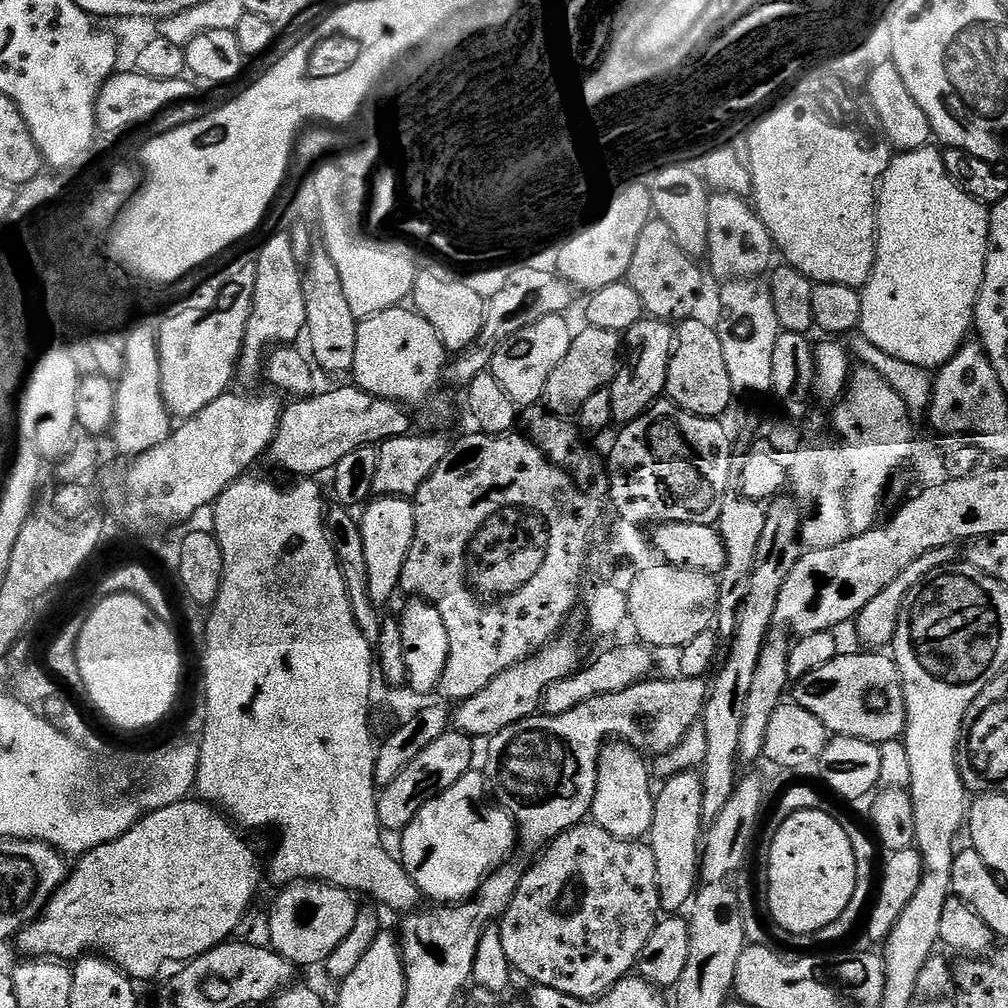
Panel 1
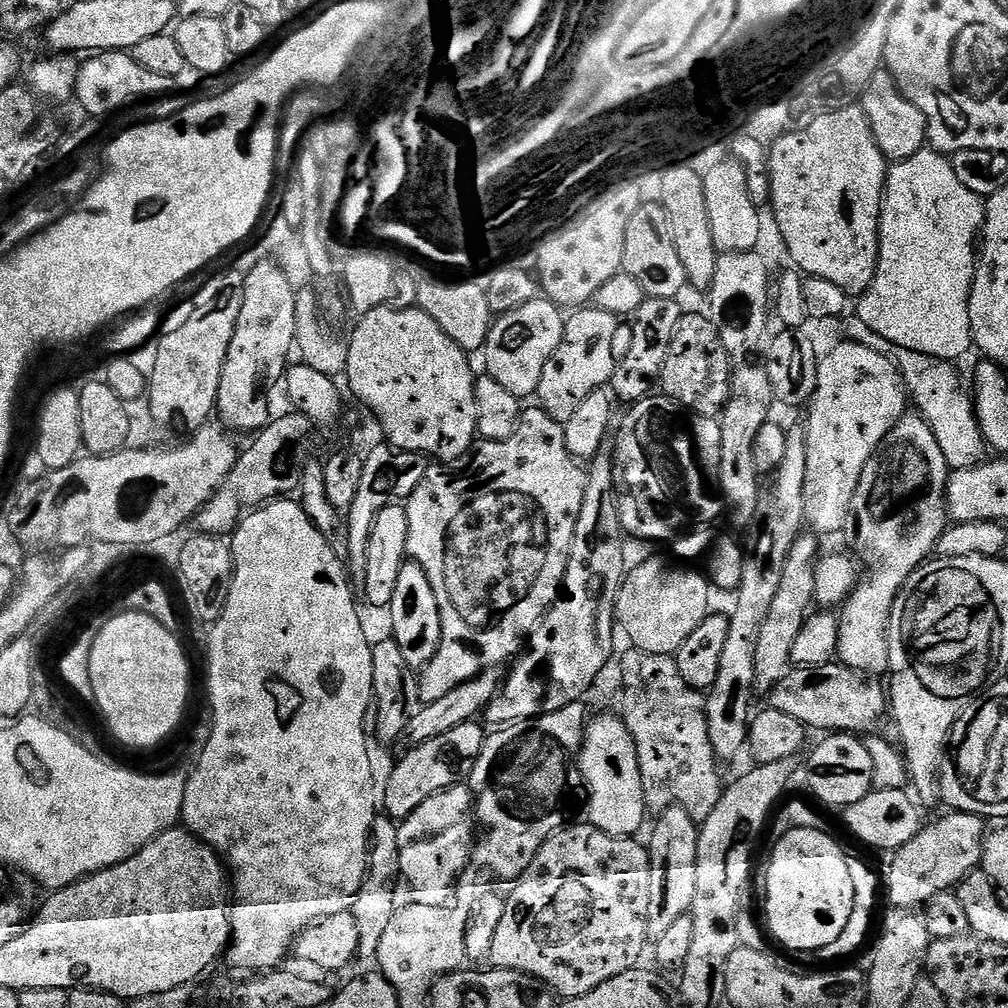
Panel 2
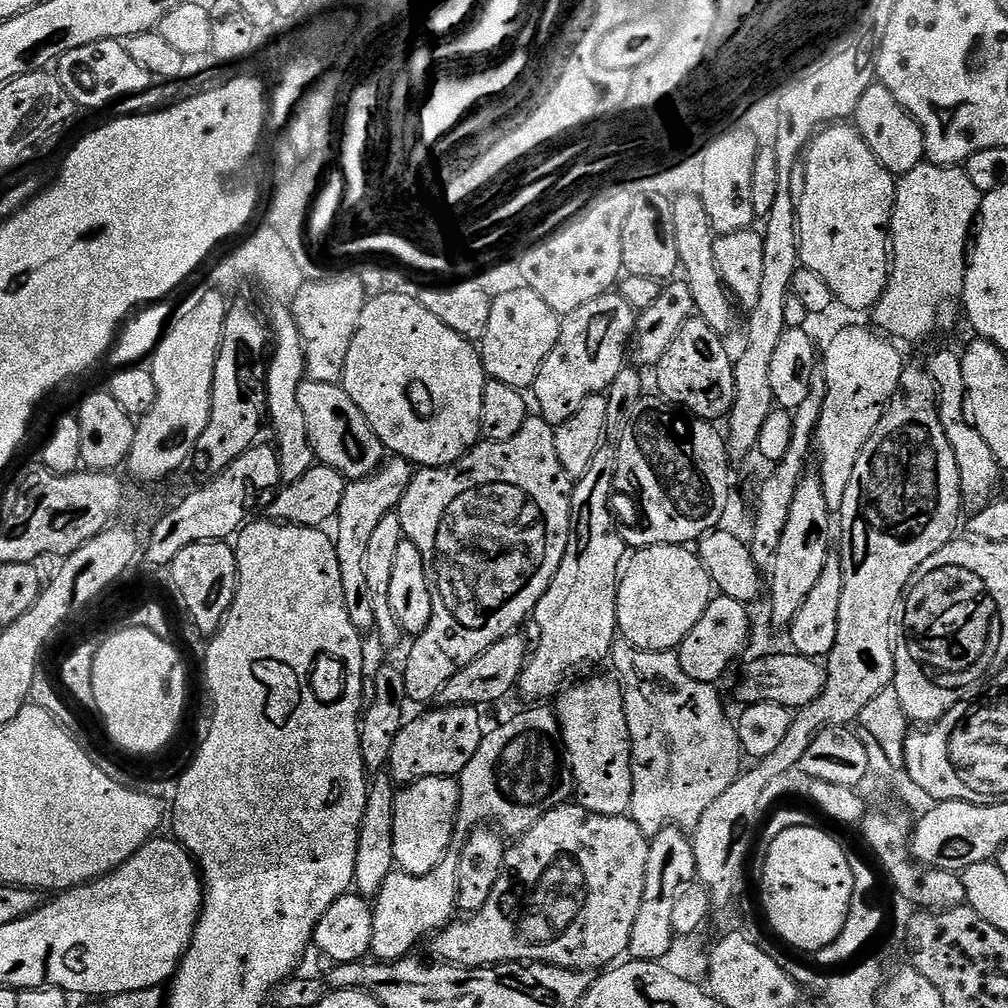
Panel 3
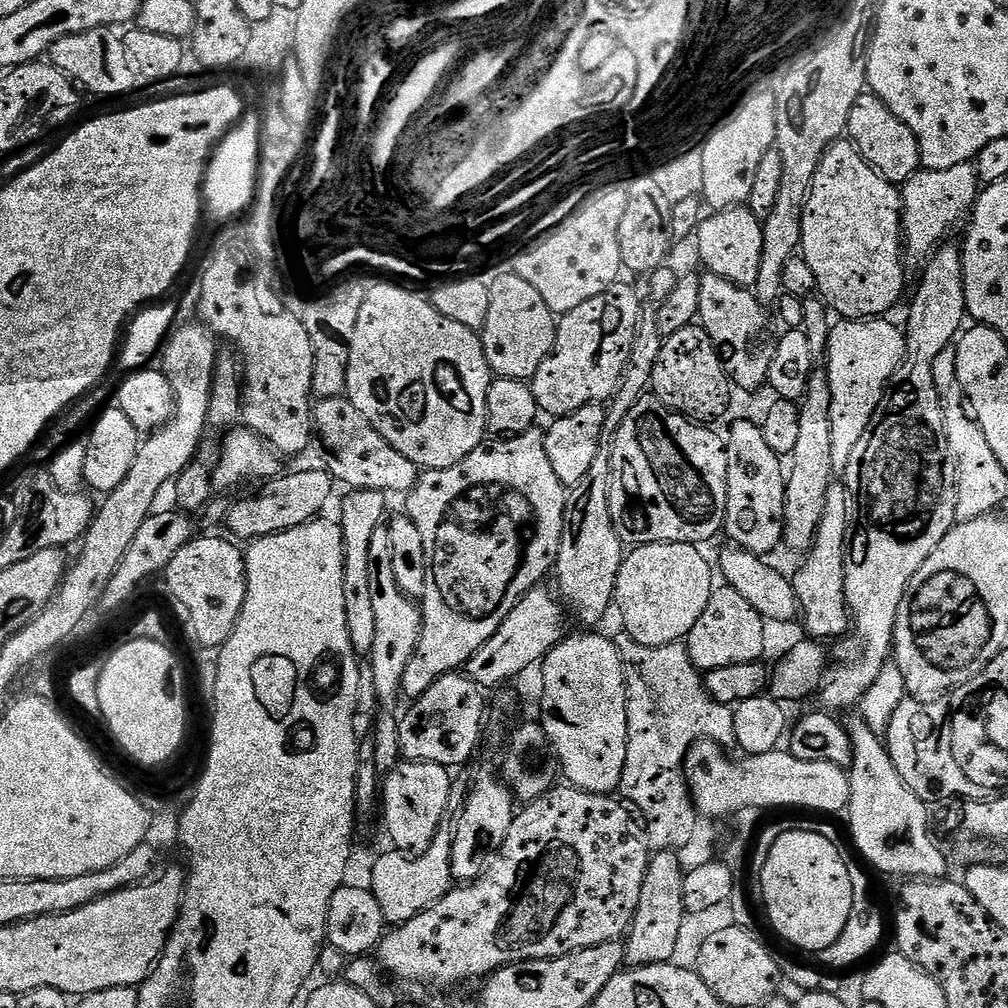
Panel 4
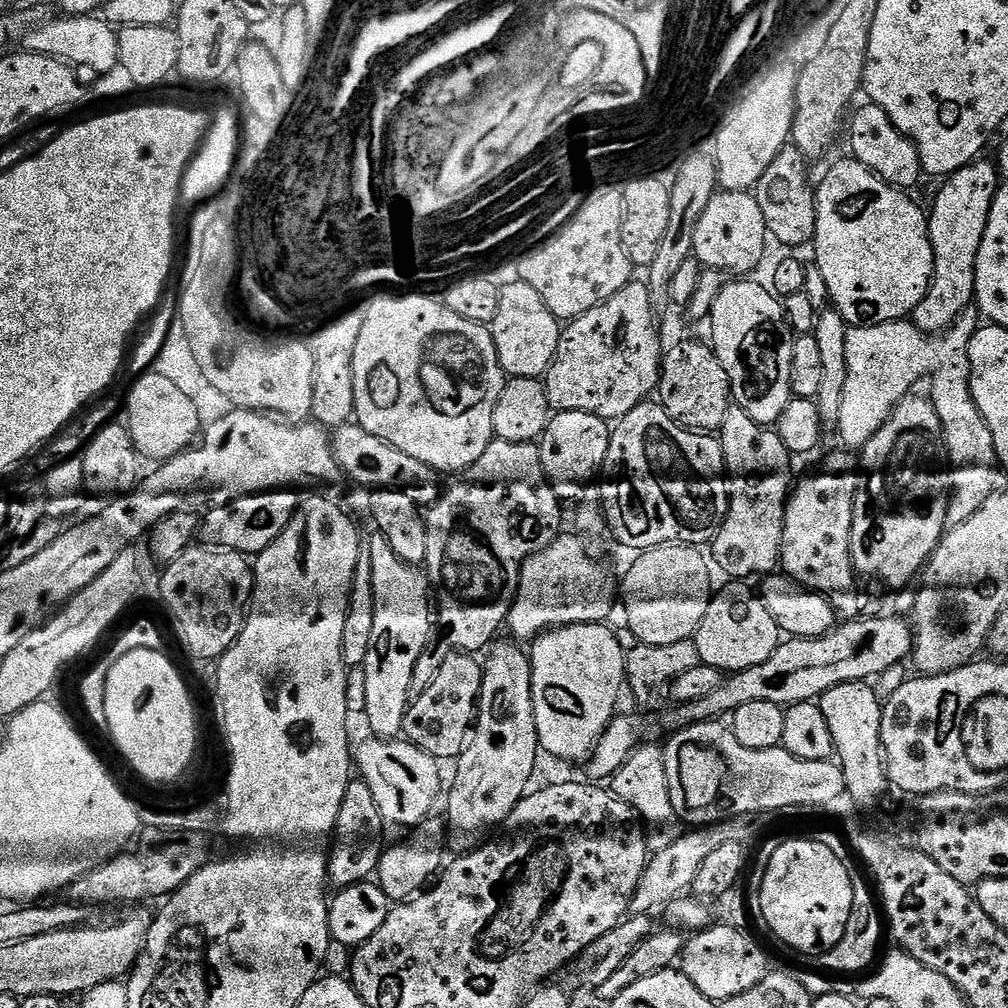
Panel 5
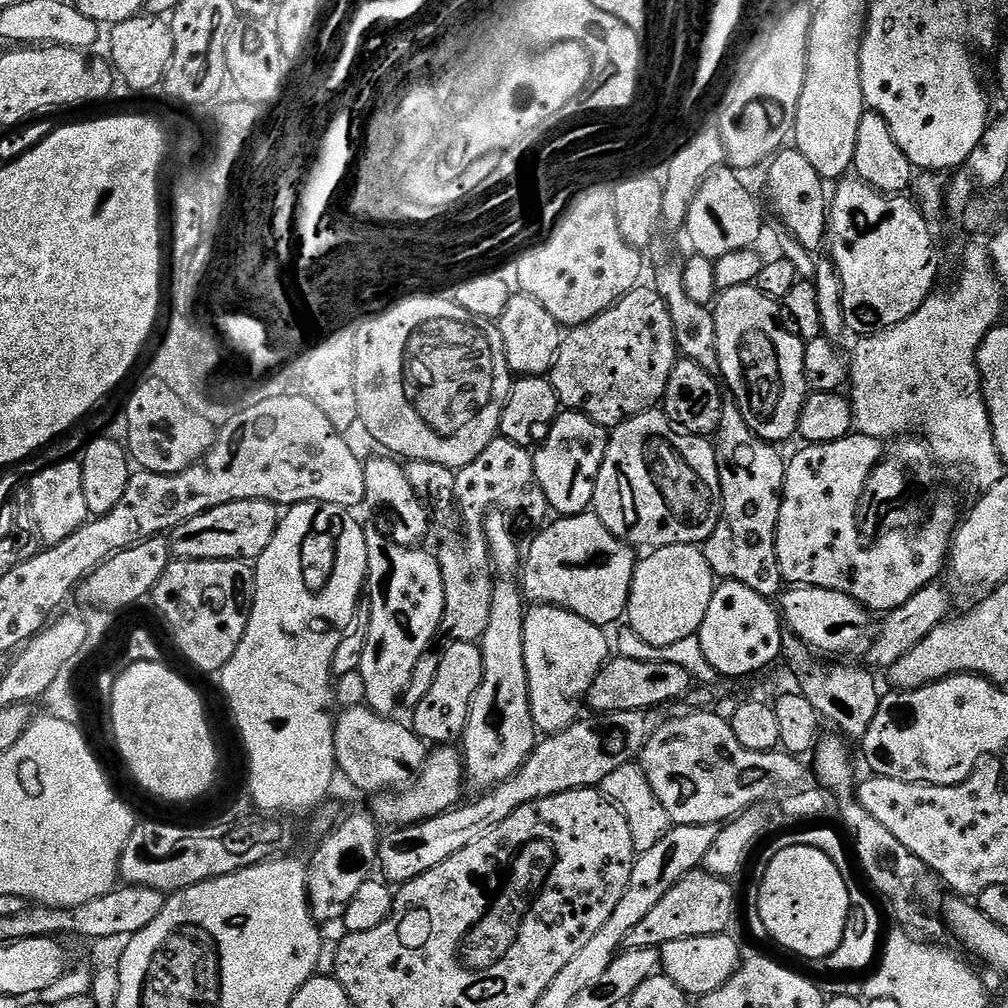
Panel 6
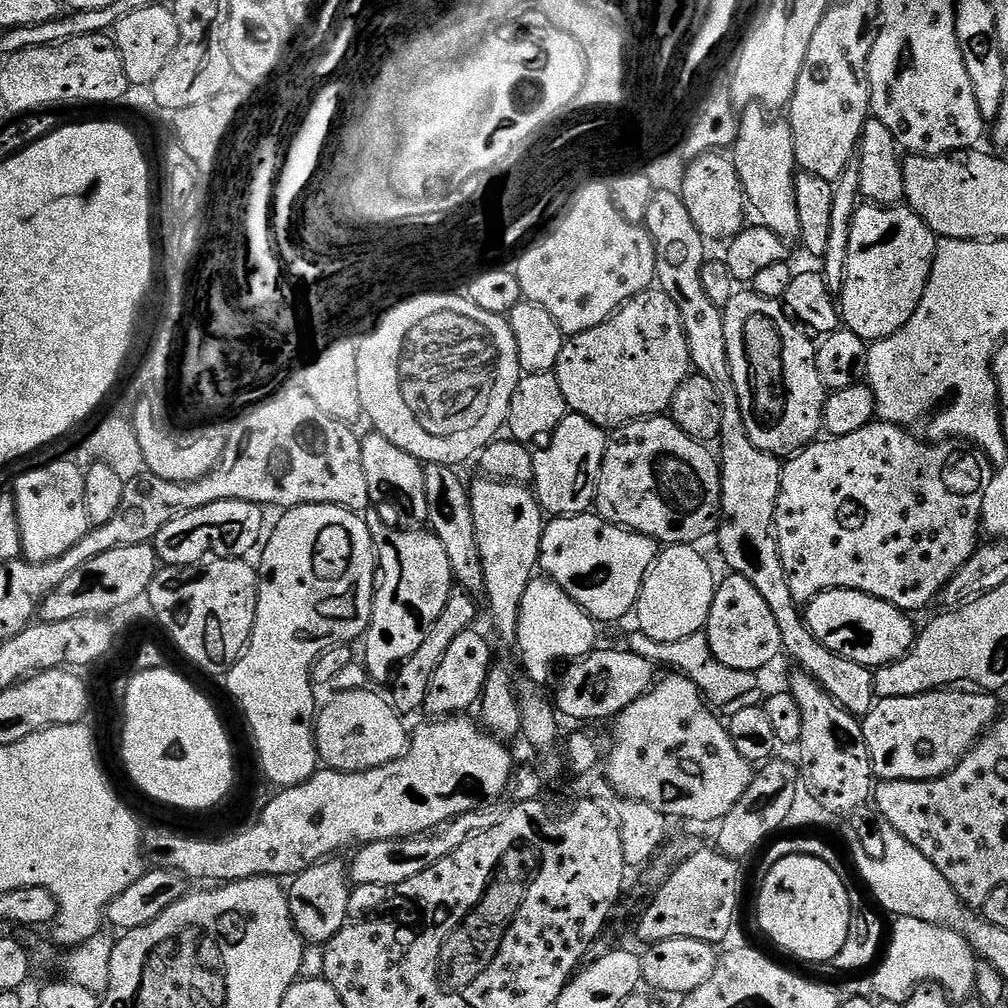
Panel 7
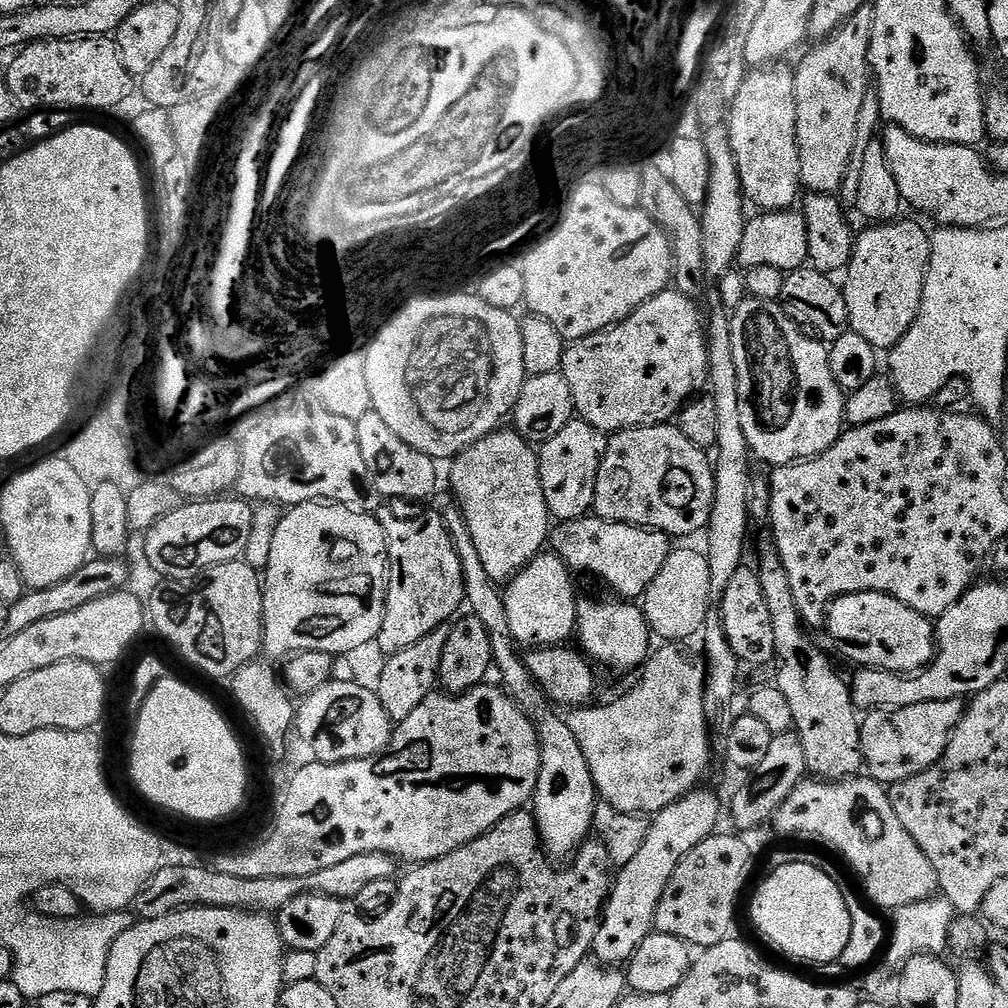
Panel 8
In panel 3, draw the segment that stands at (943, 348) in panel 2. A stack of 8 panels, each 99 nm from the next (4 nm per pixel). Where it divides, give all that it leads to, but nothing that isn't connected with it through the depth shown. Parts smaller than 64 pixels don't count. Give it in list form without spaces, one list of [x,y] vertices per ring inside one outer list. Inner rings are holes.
[[[923,163],[896,181],[896,197],[890,225],[890,271],[882,298],[871,309],[870,320],[893,341],[924,340],[939,328],[948,328],[958,316],[958,301],[964,294],[964,270],[970,252],[970,237],[980,215],[982,193],[966,178],[963,167]]]

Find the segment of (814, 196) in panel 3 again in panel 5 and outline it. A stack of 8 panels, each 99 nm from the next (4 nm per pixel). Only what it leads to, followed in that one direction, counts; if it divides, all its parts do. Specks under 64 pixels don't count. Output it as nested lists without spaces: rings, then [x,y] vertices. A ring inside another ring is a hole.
[[[854,158],[848,160],[840,160],[824,177],[821,178],[820,184],[815,185],[816,193],[816,234],[814,237],[814,249],[816,248],[816,258],[814,264],[821,271],[822,278],[826,282],[826,290],[828,291],[829,301],[839,312],[842,319],[848,326],[854,328],[865,328],[866,326],[878,326],[886,322],[894,322],[895,320],[903,320],[911,317],[912,311],[918,306],[918,302],[922,302],[922,298],[926,298],[926,290],[932,281],[934,274],[934,250],[930,246],[930,234],[928,233],[928,218],[925,209],[920,209],[914,201],[911,200],[907,191],[894,188],[887,184],[881,176],[875,176],[866,166],[862,166],[862,162],[858,162]]]

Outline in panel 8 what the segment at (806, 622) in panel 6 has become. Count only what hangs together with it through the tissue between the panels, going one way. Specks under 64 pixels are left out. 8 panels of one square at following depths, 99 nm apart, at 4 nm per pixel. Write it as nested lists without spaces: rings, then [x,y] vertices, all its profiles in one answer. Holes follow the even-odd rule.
[[[855,592],[839,596],[828,607],[826,633],[836,643],[836,648],[856,666],[881,668],[883,672],[915,674],[931,665],[934,655],[934,624],[929,617],[918,614],[910,606],[898,602],[898,598],[886,595],[885,592]]]

